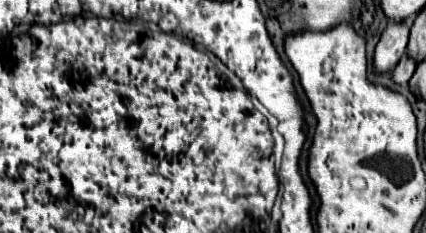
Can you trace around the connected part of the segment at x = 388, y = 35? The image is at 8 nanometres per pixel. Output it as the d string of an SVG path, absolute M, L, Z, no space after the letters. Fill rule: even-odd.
M388 23L388 27L384 29L378 45L376 45L376 53L374 53L374 69L378 73L390 71L396 67L396 63L400 61L400 57L406 51L406 43L408 43L408 31L410 31L410 23Z

